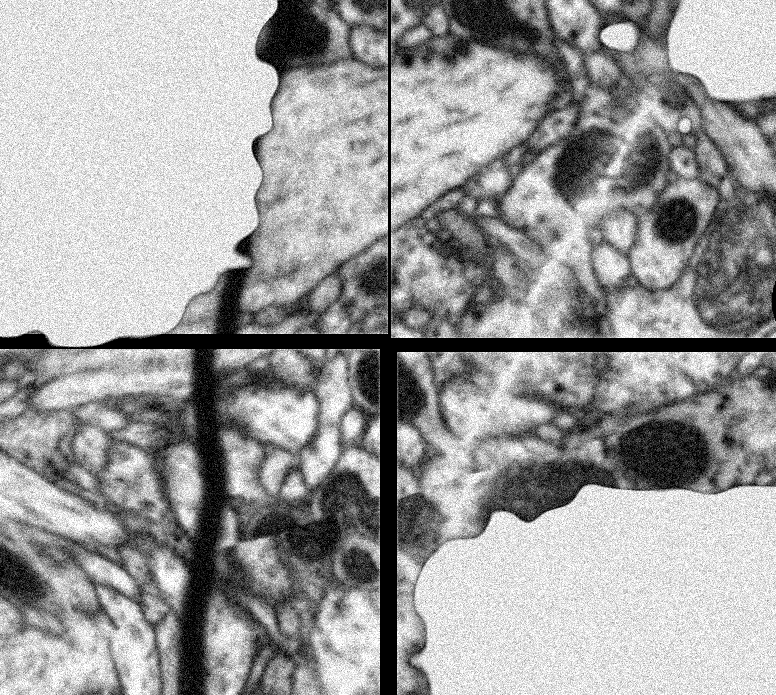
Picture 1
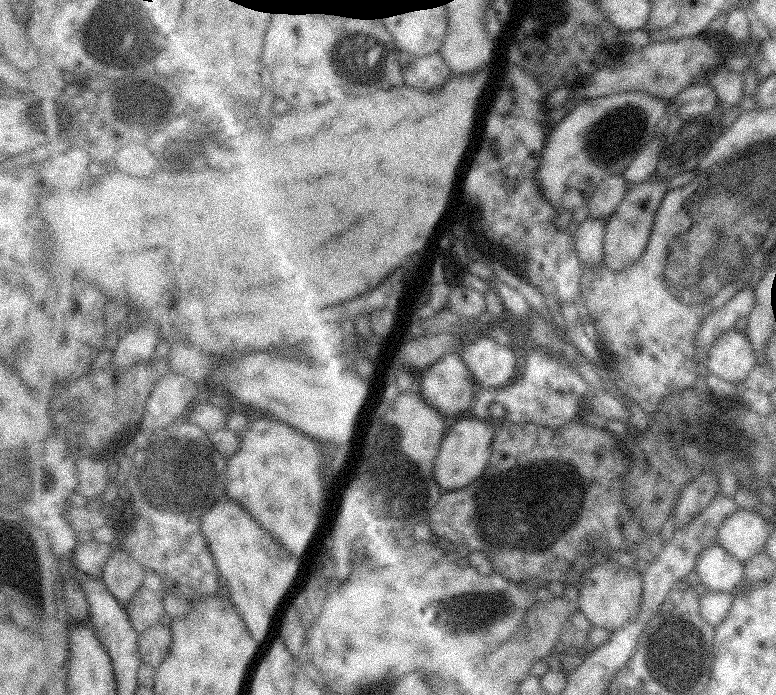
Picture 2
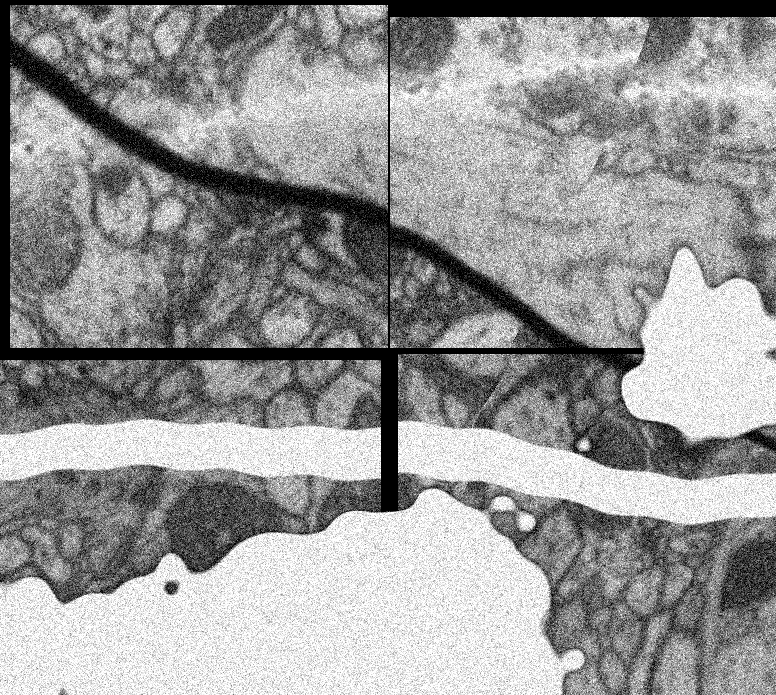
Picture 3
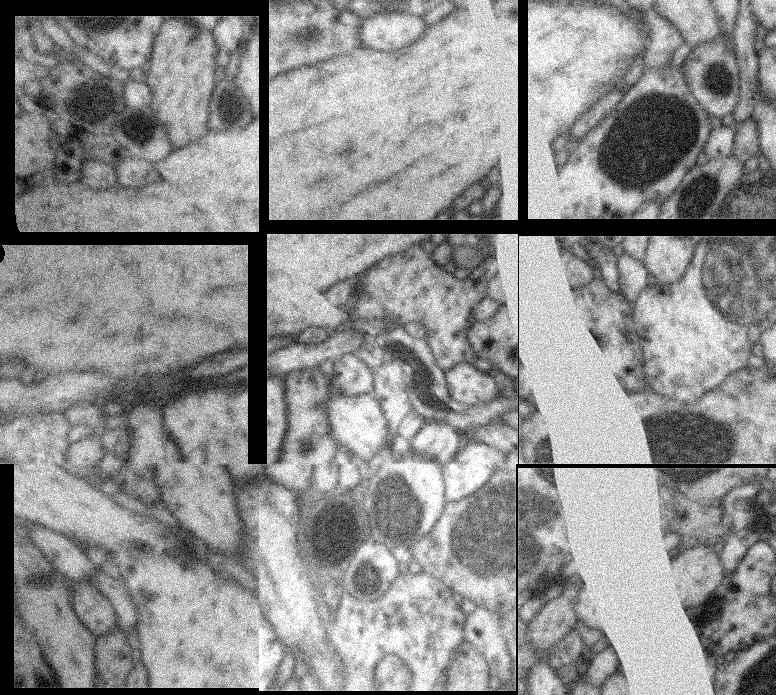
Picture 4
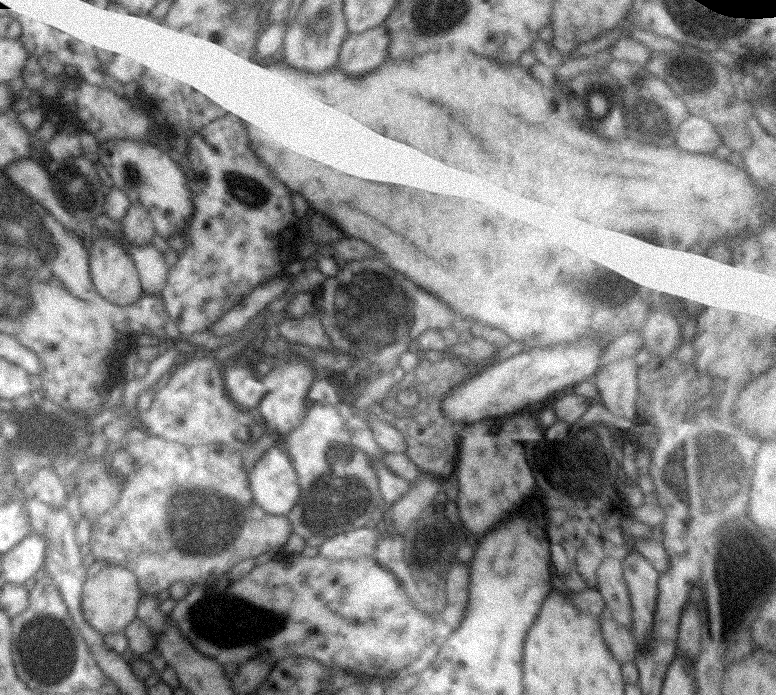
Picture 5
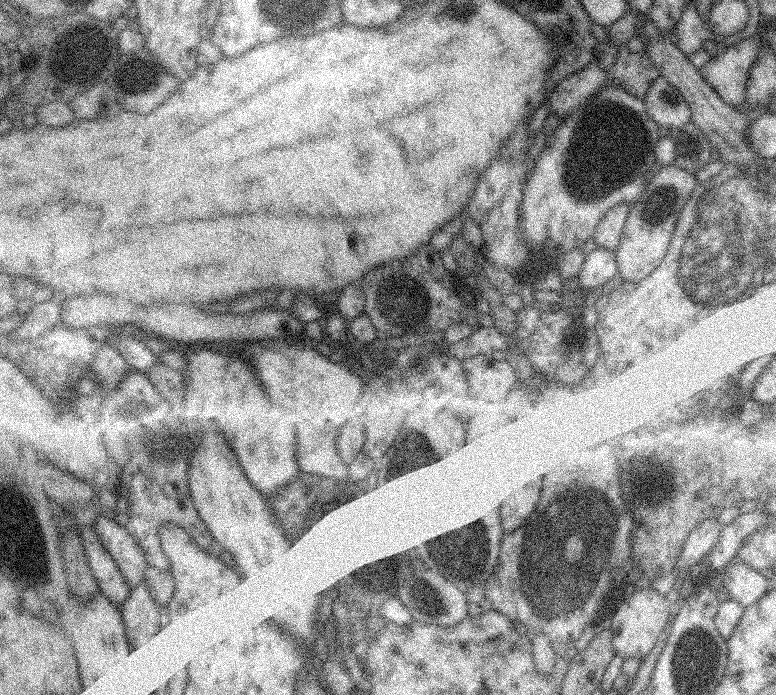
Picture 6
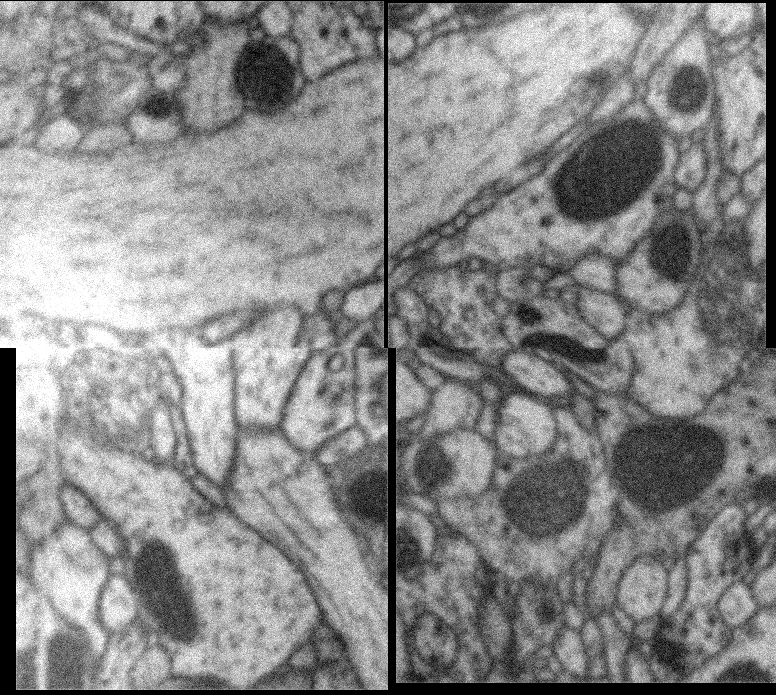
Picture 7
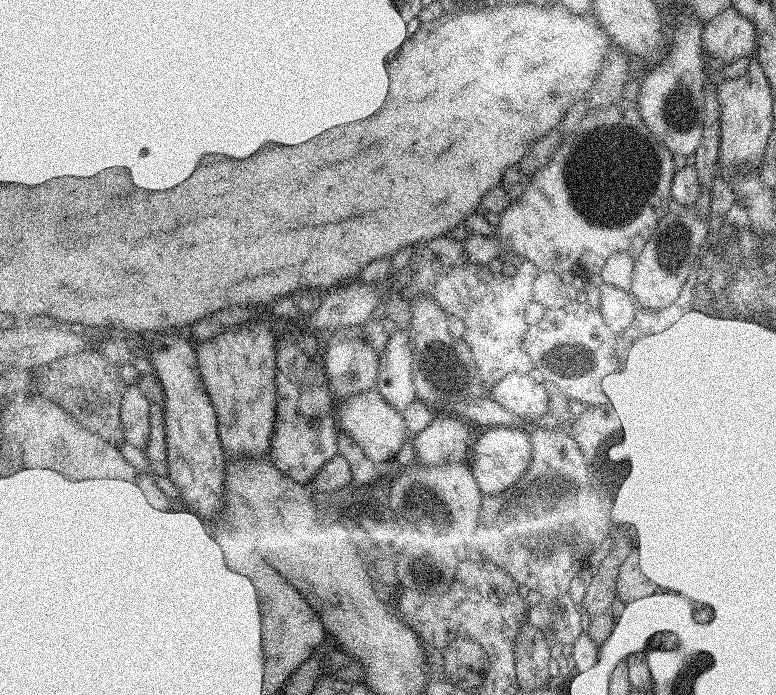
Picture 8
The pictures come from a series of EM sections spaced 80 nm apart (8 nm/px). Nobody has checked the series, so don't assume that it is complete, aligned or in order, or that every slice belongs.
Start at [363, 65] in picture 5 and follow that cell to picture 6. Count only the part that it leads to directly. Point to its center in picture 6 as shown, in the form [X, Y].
[365, 11]

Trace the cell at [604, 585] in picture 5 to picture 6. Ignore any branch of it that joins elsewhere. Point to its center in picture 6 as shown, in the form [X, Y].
[142, 616]

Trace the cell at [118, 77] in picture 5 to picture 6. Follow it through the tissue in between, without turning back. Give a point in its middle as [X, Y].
[605, 2]

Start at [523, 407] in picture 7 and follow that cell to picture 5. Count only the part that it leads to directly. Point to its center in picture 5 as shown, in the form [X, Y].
[271, 482]

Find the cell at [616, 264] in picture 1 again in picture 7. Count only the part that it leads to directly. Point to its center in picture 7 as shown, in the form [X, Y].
[603, 312]

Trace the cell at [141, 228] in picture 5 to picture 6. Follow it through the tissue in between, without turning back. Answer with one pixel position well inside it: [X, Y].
[610, 231]

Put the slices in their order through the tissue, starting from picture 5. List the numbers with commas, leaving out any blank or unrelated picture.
5, 2, 3, 6, 1, 4, 8, 7

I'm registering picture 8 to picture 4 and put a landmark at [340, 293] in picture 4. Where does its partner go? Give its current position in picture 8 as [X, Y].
[373, 276]

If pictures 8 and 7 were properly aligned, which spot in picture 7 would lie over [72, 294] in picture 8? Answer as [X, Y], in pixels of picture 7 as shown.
[61, 289]

